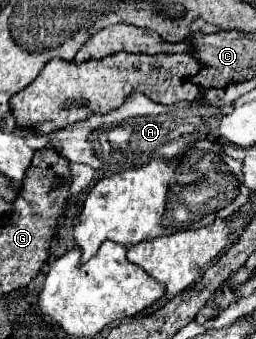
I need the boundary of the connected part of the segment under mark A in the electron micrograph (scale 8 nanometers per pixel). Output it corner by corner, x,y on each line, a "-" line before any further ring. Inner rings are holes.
205,89
203,99
195,101
195,105
191,105
189,109
181,109
181,103
159,105
149,97
137,93
131,95
119,109
113,109
105,115
91,115
81,123
59,129
49,139
55,149
71,163
85,163
105,173
119,173
125,169
141,167
155,157
175,159
177,155
181,155
187,143
197,139
211,139
213,131
217,129
217,123
221,115
225,115
225,111
213,105
211,99
217,97
215,91
217,89

